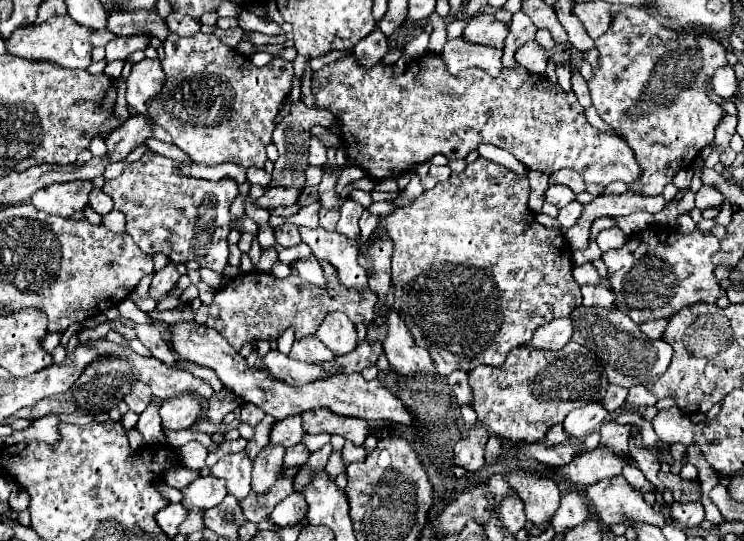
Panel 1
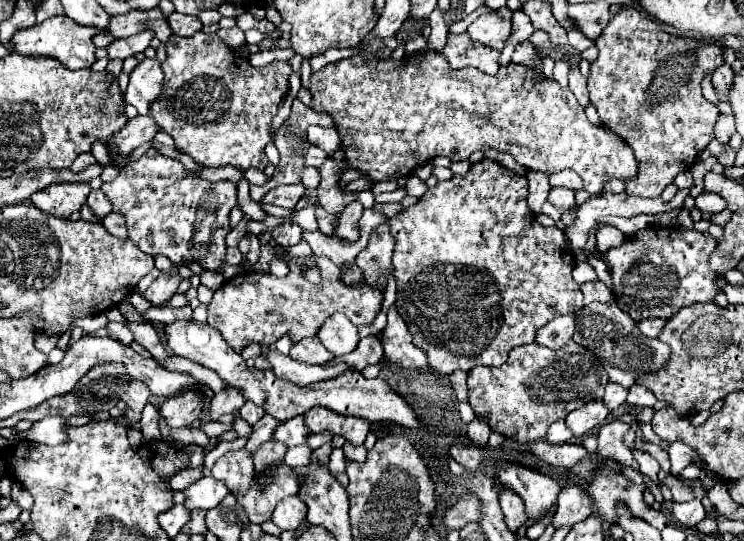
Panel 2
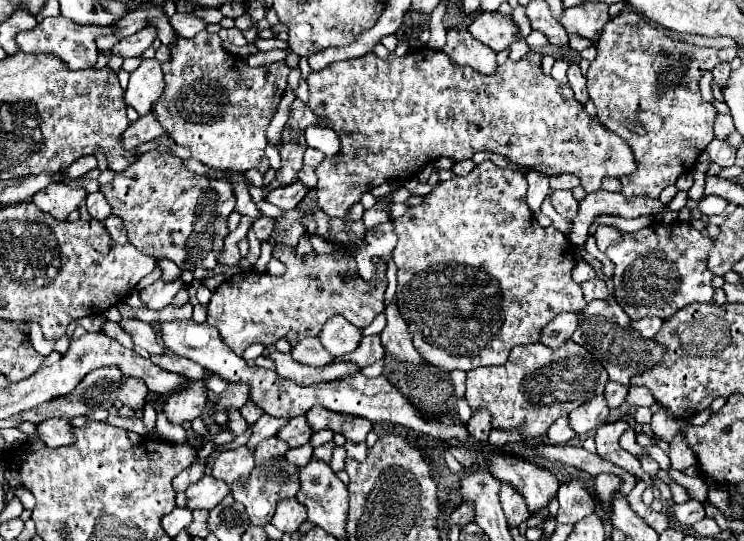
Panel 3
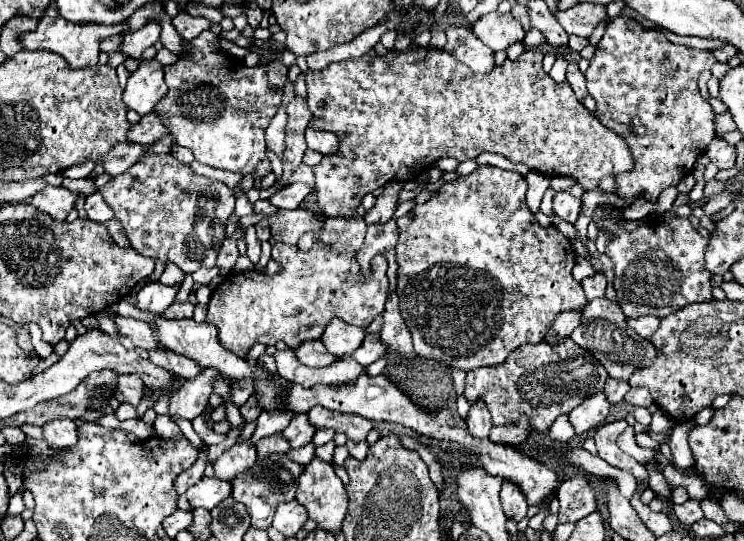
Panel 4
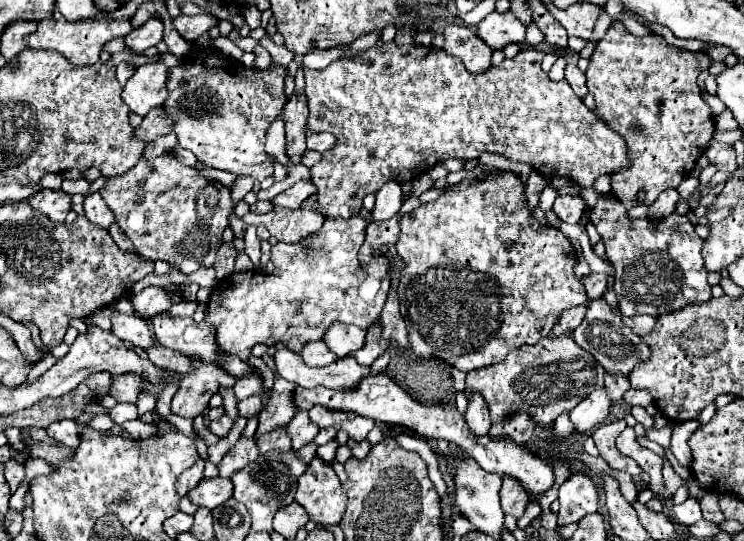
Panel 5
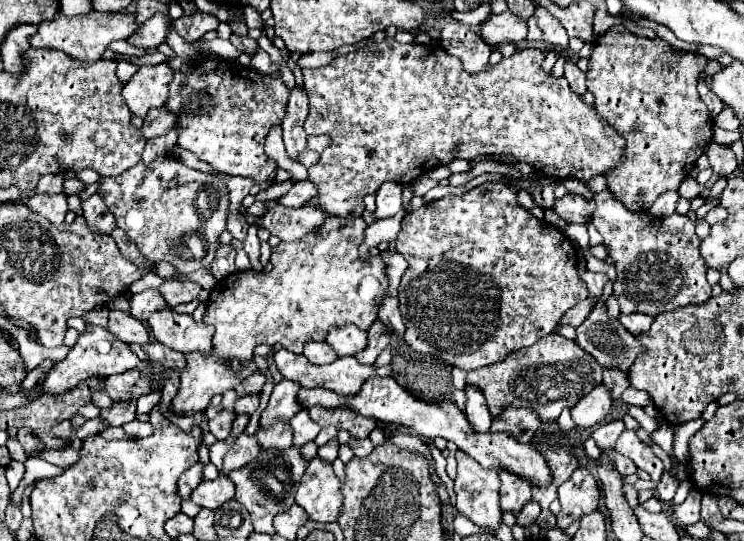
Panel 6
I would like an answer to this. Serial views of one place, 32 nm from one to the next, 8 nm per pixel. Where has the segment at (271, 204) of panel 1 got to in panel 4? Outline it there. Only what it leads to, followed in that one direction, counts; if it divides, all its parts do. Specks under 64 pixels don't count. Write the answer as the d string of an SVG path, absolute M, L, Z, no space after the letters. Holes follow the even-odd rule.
M296 182L296 184L292 184L292 186L288 186L288 188L280 190L280 192L276 192L276 194L272 196L272 204L274 204L276 208L298 208L300 202L302 202L310 192L314 192L314 186L308 186L308 184L304 184L304 182Z

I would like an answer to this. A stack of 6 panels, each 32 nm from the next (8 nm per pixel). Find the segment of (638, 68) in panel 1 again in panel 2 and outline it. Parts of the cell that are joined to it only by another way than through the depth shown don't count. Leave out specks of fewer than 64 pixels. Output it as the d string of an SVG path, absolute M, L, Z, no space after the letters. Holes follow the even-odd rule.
M622 8L596 40L596 48L598 58L592 62L588 76L590 102L596 106L602 124L624 138L626 144L634 150L638 162L638 174L632 180L624 182L624 192L628 196L656 198L668 184L674 182L680 172L686 172L694 166L700 152L714 138L714 124L720 112L716 104L710 104L706 98L702 98L700 82L706 74L712 74L716 66L724 64L720 54L722 48L702 46L694 40L670 36L662 32L658 22L636 8Z

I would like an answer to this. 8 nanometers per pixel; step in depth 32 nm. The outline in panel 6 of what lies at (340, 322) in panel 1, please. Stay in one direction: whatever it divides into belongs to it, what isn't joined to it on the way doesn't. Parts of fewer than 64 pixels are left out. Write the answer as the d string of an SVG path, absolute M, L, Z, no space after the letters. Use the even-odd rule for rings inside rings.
M344 326L344 328L332 328L328 334L328 344L332 344L334 352L338 356L356 356L368 346L368 334L360 328Z

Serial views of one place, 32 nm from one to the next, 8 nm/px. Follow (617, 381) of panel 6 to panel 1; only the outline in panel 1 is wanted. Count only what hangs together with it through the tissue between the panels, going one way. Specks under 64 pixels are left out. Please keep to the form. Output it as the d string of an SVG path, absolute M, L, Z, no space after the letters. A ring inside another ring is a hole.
M610 384L610 386L606 388L606 396L602 398L602 404L604 404L604 408L606 408L608 412L616 412L616 410L618 410L618 408L624 404L624 400L626 400L626 394L628 394L628 390L626 390L626 388Z

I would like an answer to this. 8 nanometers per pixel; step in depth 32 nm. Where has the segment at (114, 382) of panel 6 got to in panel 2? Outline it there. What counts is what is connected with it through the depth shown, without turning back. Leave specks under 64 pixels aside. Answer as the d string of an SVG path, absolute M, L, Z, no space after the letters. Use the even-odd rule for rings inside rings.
M130 380L128 382L128 388L124 394L120 394L120 400L126 402L126 406L134 412L142 412L142 408L146 406L150 398L150 392L148 392L148 386L140 380Z

